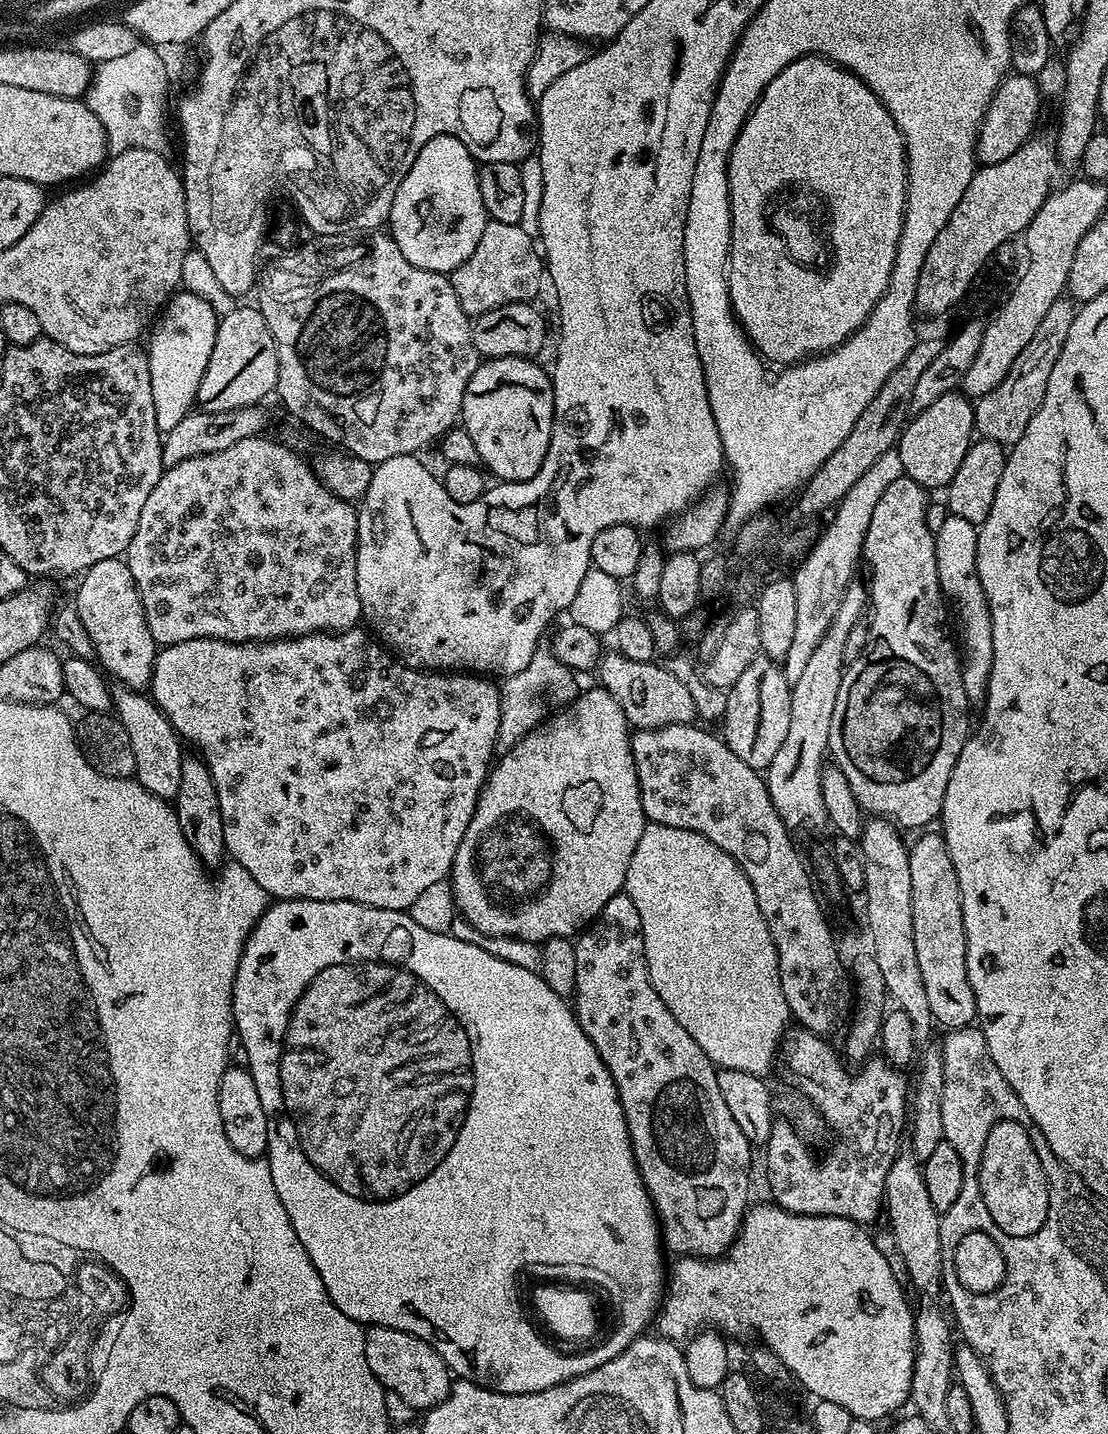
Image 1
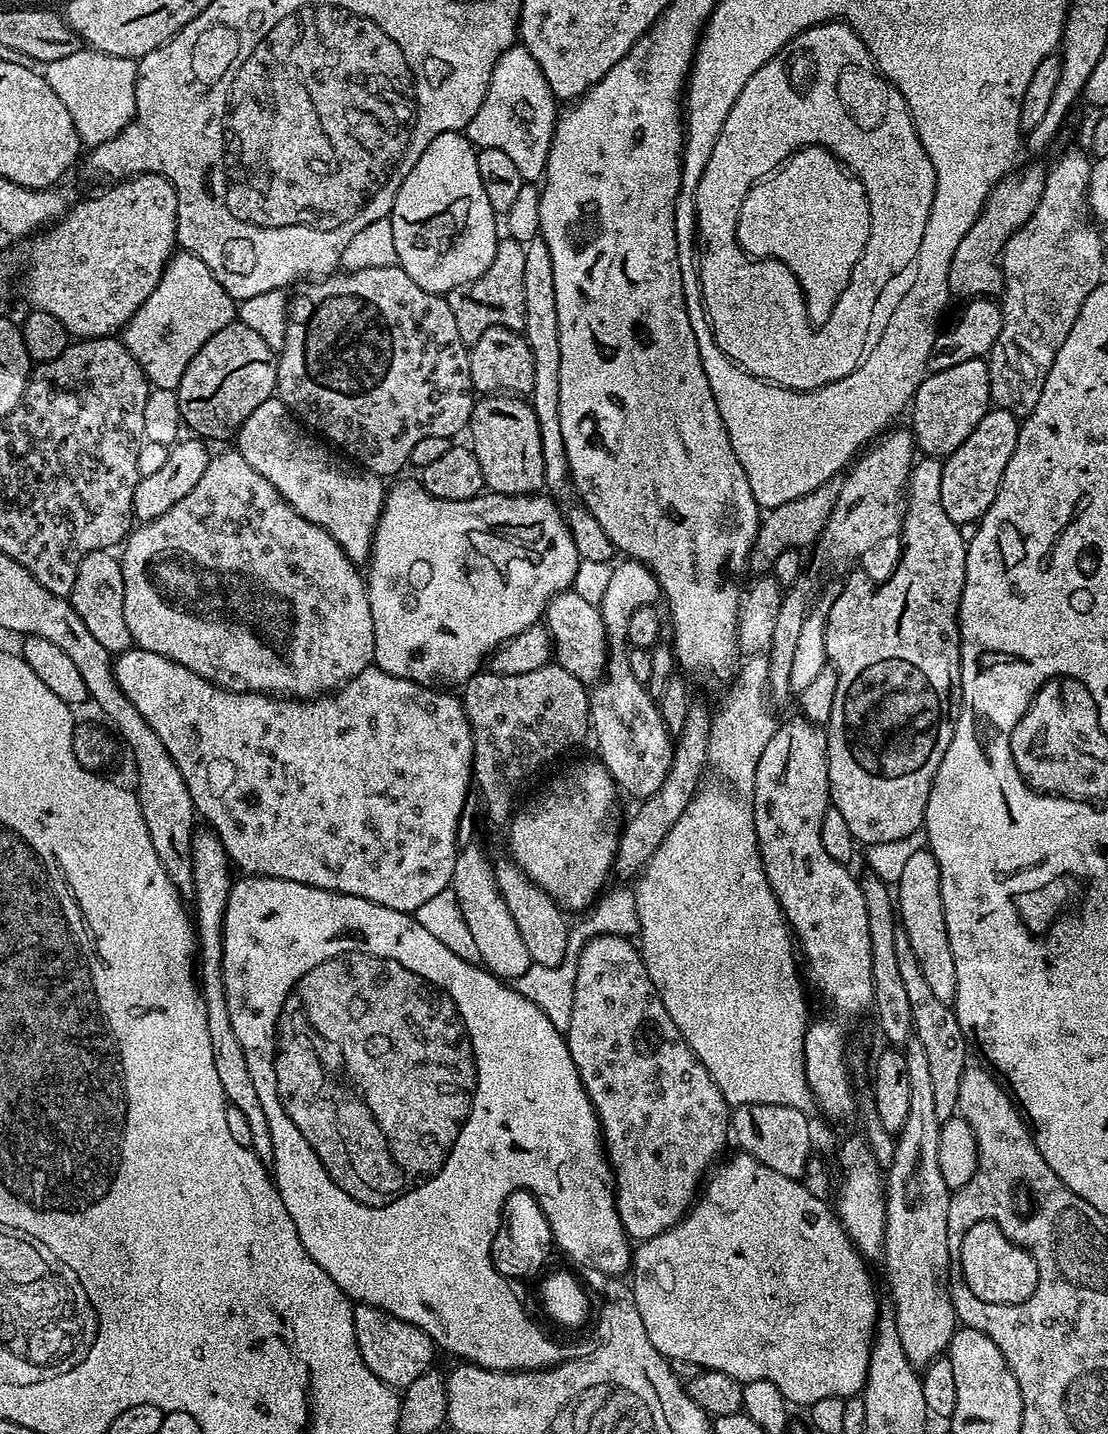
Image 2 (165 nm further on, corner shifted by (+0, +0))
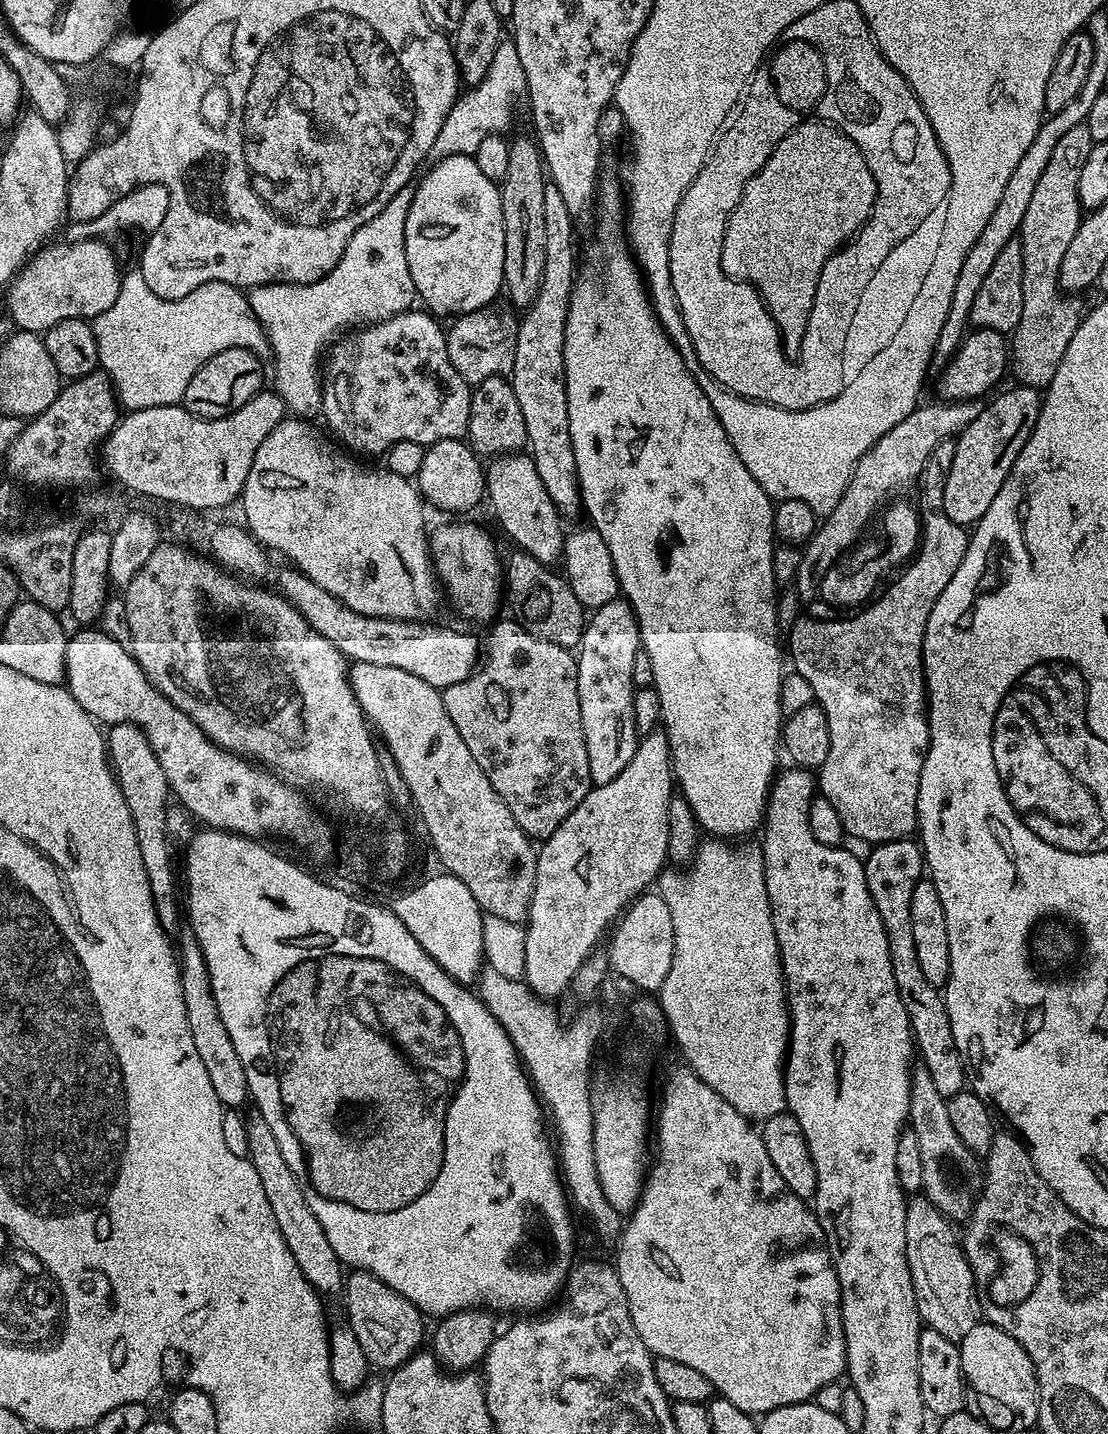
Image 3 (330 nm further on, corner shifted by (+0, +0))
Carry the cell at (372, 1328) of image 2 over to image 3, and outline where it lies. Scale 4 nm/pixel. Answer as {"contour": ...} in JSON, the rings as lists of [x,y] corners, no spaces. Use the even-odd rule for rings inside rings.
{"contour":[[[349,1271],[342,1292],[348,1295],[347,1327],[358,1338],[358,1346],[362,1346],[362,1354],[366,1354],[373,1369],[398,1369],[421,1351],[423,1344],[420,1343],[426,1340],[425,1317],[405,1296],[386,1286],[382,1278],[374,1278],[369,1272]]]}

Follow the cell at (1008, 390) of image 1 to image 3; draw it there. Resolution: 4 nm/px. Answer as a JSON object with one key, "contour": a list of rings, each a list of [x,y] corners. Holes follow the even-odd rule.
{"contour":[[[1087,123],[1066,130],[1058,146],[1054,146],[1050,163],[1034,189],[1026,218],[1022,218],[1018,233],[1022,246],[1022,318],[1010,336],[1010,372],[1025,388],[1047,389],[1082,319],[1080,304],[1076,301],[1079,299],[1061,291],[1059,266],[1082,219],[1078,180],[1082,178],[1082,166],[1086,166],[1086,158],[1090,158],[1092,145]]]}

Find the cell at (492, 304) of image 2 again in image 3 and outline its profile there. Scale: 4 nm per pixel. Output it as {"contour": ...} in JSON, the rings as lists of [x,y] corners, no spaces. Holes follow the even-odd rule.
{"contour":[[[489,306],[479,308],[476,312],[467,312],[465,316],[455,317],[451,321],[452,329],[447,329],[448,357],[462,374],[469,386],[481,384],[491,376],[504,376],[511,373],[514,366],[514,346],[518,334],[518,316],[511,307],[496,308]]]}

